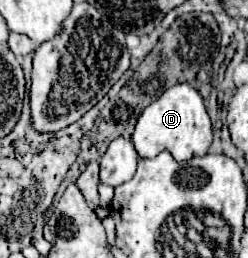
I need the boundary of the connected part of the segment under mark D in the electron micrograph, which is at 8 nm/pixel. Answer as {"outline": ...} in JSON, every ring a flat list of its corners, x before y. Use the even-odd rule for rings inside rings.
{"outline":[[189,84,171,86,143,110,131,140,141,158,155,158,163,150,169,150,179,162,205,156,213,140,213,130,201,94]]}

